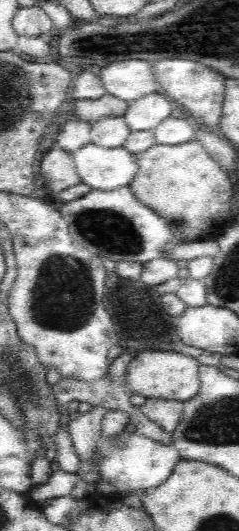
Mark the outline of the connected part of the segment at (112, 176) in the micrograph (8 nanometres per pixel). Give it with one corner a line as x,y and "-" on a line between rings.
87,143
72,156
83,184
91,186
93,190
107,192
128,186
138,171
135,156
124,147
103,148

